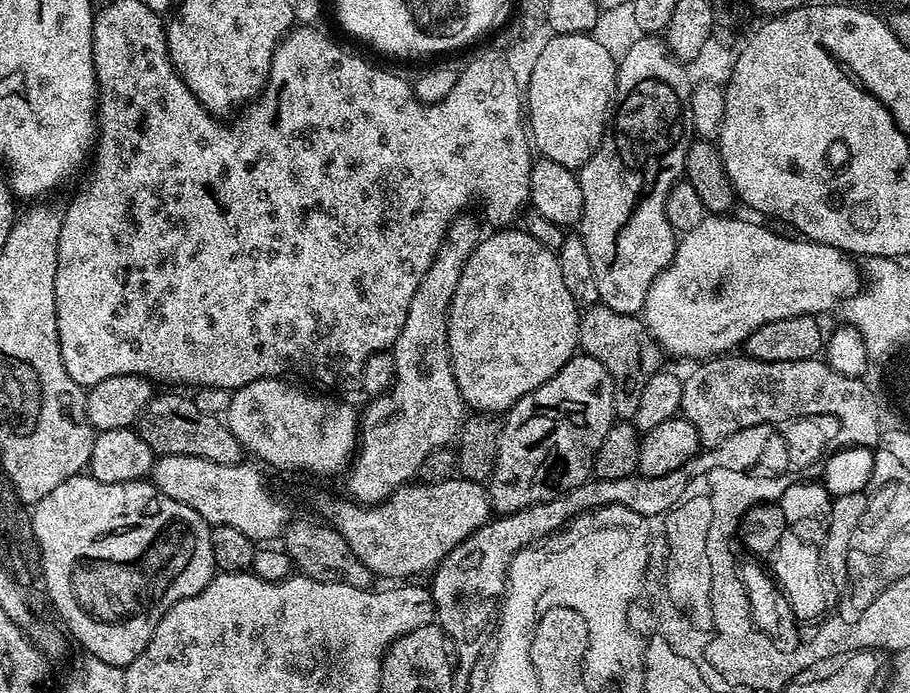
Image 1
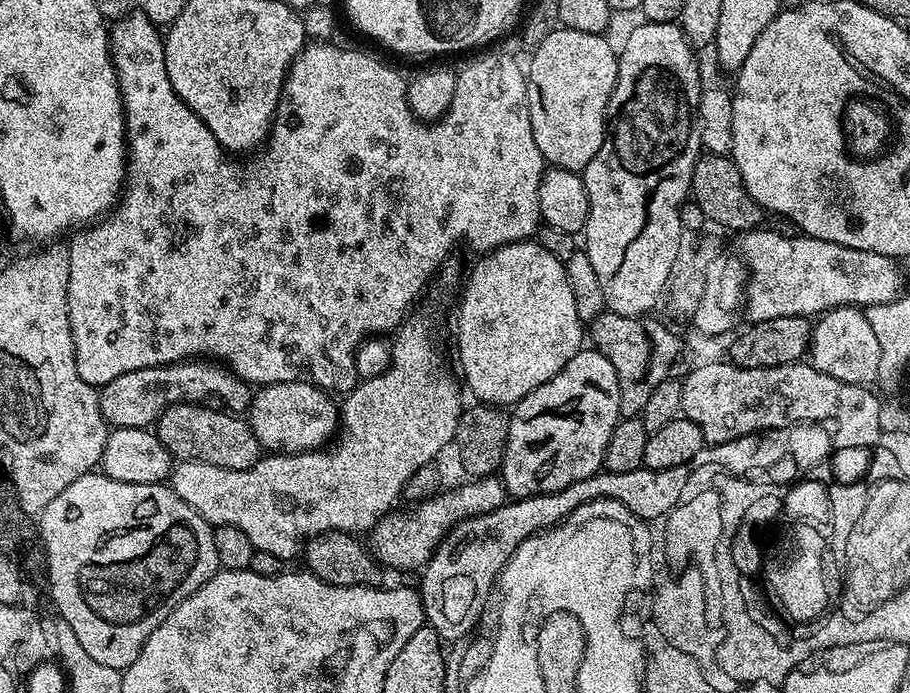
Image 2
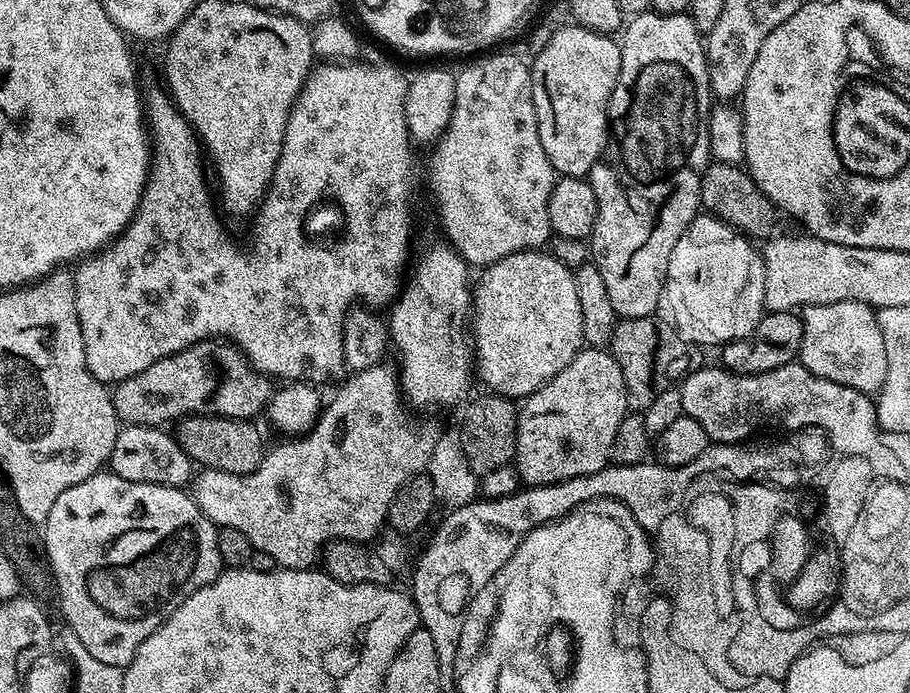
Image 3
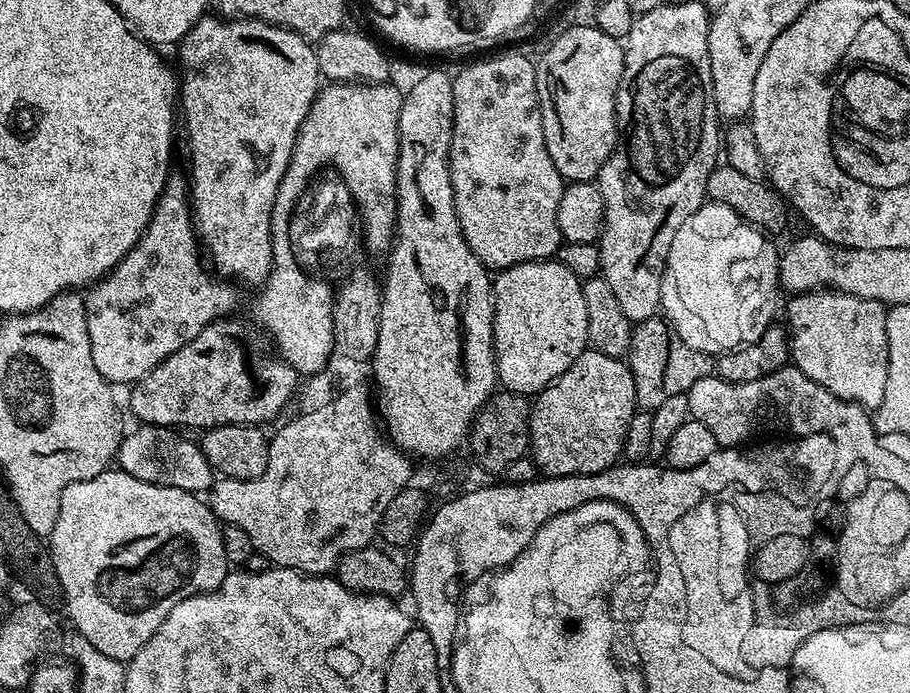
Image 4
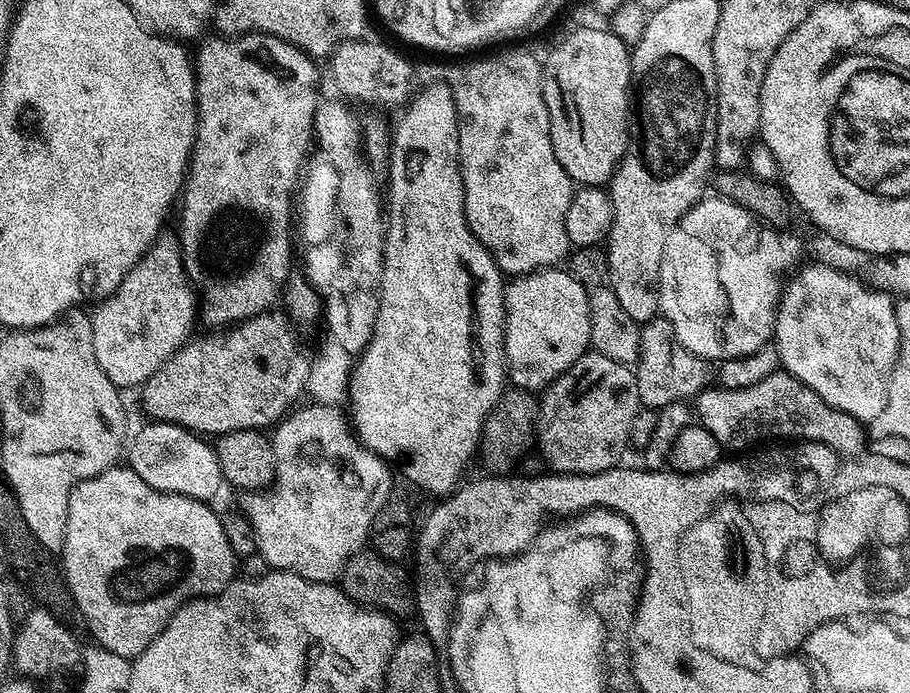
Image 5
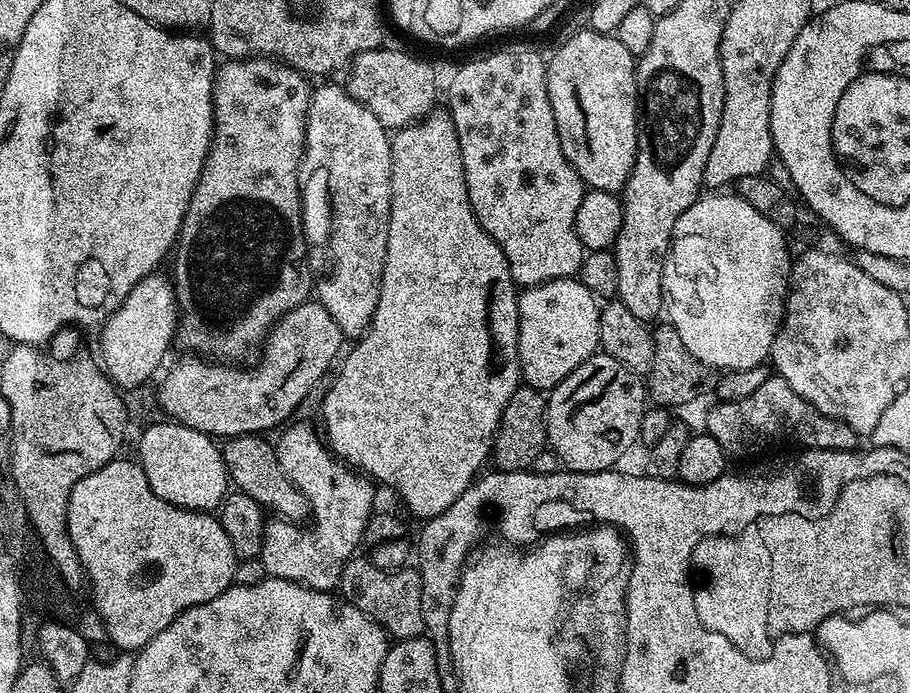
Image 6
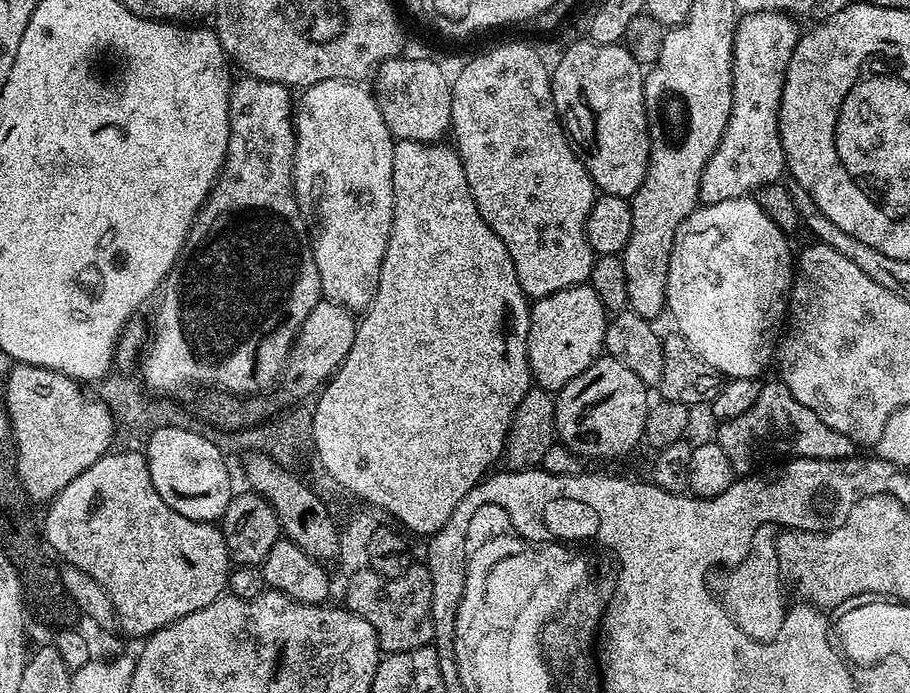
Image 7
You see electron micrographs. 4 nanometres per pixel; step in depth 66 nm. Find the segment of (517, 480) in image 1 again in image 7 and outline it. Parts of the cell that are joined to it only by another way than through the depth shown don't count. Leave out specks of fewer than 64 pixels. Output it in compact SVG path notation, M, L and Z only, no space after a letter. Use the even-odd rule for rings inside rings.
M611 358L595 360L586 370L582 370L582 374L578 374L578 378L566 382L566 386L555 397L556 435L559 443L577 456L589 456L592 460L612 460L615 456L626 455L636 443L644 440L644 423L650 407L648 392L649 385L643 384L638 374L634 374L634 370L622 362Z

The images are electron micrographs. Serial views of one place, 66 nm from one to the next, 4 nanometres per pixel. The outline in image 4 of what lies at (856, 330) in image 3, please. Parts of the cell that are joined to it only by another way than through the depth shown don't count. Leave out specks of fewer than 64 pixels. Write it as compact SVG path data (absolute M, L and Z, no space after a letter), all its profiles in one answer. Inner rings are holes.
M817 290L814 292L798 292L791 297L792 300L788 304L788 321L786 327L790 333L790 360L798 370L802 370L802 374L806 374L806 378L814 378L814 382L818 382L818 386L826 386L826 390L830 390L830 394L834 394L843 400L849 400L855 404L861 404L863 408L874 410L884 400L886 394L886 374L888 373L888 338L886 336L886 318L888 317L885 305L878 300L867 300L866 298L858 298L851 296L845 292L837 292L835 290Z

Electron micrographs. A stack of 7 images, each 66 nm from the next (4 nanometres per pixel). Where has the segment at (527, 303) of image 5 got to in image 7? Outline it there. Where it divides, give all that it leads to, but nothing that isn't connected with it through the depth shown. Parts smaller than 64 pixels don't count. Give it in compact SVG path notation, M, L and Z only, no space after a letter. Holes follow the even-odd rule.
M588 284L577 288L558 290L543 296L531 305L532 325L528 331L528 361L533 381L551 394L559 393L582 370L595 360L601 359L605 351L604 339L608 329L609 313Z

